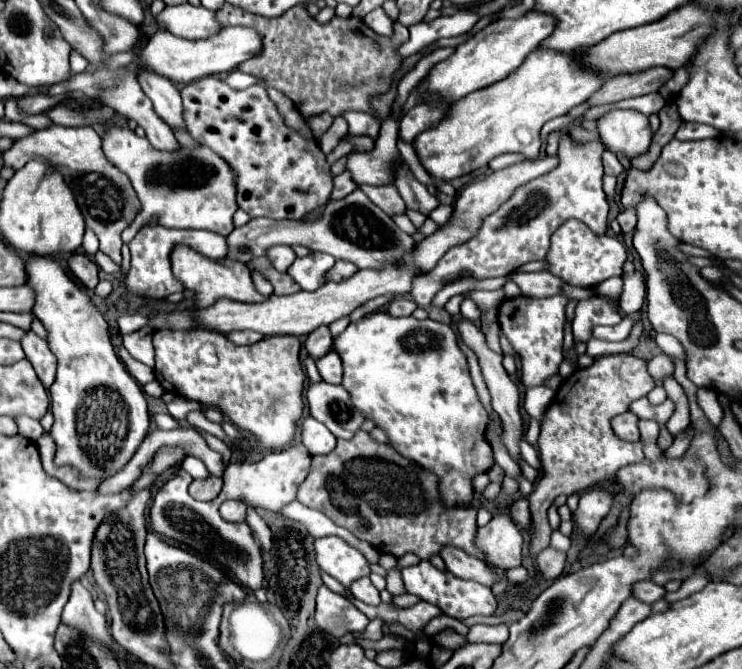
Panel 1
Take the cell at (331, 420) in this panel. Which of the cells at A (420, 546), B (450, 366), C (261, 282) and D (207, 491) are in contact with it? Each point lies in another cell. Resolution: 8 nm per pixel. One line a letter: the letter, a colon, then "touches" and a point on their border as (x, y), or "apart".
A: touches (349, 438)
B: touches (352, 401)
C: apart
D: apart

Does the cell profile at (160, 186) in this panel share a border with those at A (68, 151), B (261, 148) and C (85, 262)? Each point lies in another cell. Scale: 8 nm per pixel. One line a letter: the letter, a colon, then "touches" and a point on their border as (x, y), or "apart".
A: touches (130, 183)
B: touches (229, 166)
C: apart

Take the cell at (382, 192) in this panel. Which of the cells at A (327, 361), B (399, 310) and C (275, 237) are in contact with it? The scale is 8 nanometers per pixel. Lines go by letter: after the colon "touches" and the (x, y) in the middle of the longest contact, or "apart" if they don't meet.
A: apart
B: apart
C: touches (374, 202)

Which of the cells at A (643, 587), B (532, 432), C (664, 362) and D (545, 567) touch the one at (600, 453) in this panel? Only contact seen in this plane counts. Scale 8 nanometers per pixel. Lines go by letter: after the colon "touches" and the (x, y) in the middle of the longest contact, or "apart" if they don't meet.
A: apart
B: touches (538, 436)
C: touches (648, 370)
D: touches (542, 550)

